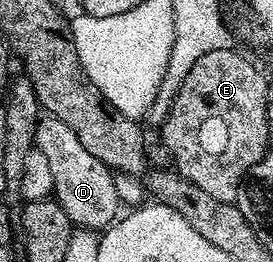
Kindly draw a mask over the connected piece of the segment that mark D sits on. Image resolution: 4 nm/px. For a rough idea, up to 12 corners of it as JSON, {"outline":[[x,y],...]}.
{"outline":[[44,117],[35,149],[72,224],[102,232],[121,203],[112,171]]}

